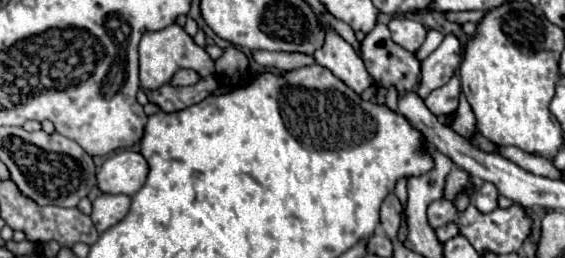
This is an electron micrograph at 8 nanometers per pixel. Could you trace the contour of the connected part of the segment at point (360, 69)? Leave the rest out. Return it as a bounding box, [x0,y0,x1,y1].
[315,24,371,94]

